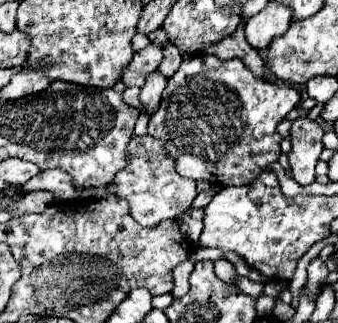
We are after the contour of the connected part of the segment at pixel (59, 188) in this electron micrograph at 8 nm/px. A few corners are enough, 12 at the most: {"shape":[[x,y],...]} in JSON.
{"shape":[[42,171],[18,186],[22,197],[34,187],[48,189],[56,199],[70,201],[78,189],[62,171]]}

